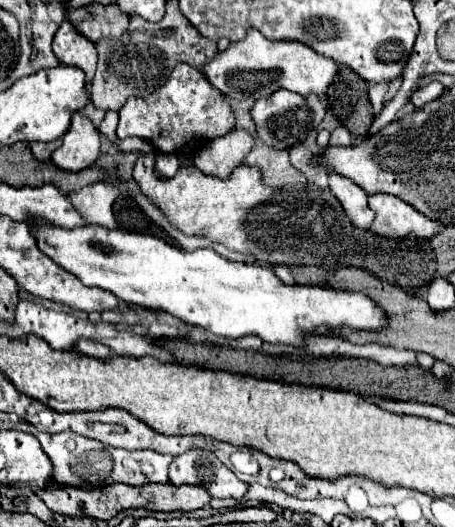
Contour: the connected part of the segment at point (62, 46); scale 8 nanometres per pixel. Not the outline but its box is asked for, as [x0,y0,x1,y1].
[53,21,97,85]

